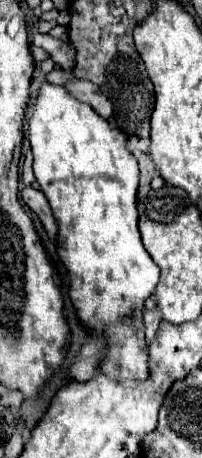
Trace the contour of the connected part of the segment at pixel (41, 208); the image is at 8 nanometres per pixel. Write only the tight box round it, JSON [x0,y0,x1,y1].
[22,186,58,240]

